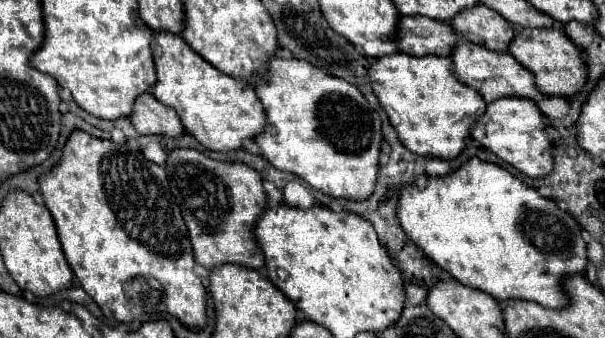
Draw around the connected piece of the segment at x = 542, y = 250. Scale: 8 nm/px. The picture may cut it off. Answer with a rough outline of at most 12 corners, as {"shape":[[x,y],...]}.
{"shape":[[471,157],[401,189],[409,239],[459,283],[551,309],[587,243]]}

